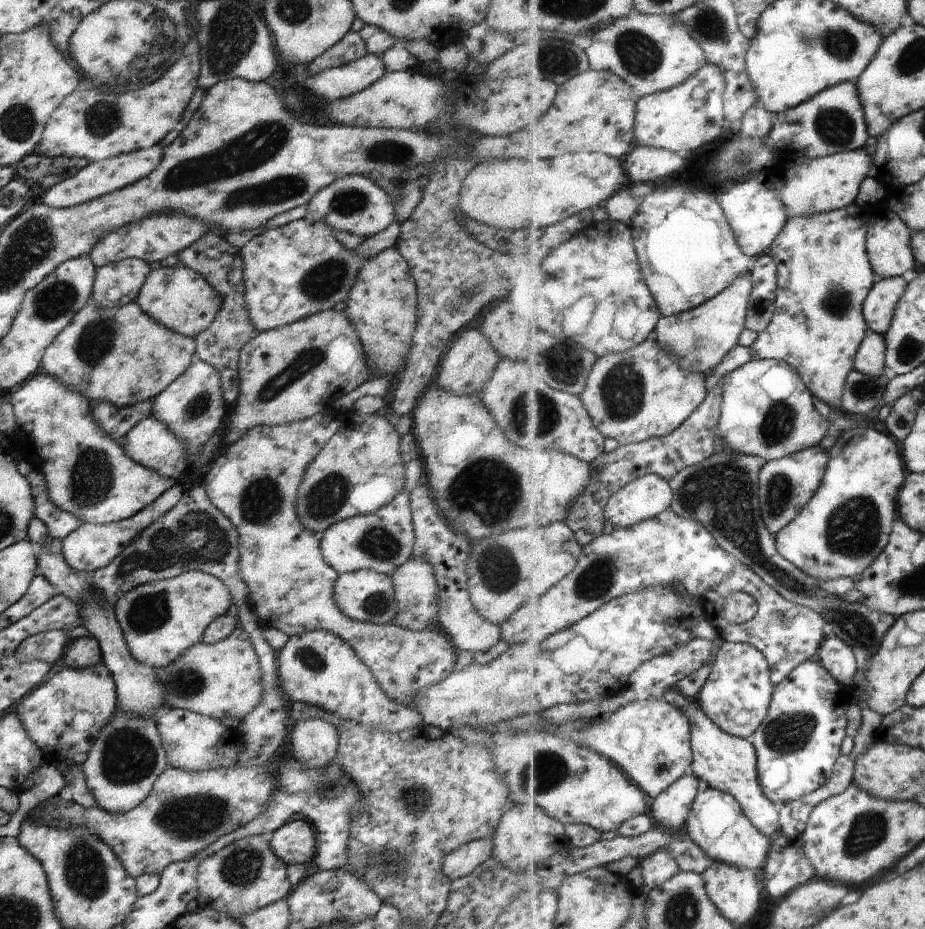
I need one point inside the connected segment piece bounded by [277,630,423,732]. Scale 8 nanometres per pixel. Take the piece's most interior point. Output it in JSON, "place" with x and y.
{"place":[318,668]}

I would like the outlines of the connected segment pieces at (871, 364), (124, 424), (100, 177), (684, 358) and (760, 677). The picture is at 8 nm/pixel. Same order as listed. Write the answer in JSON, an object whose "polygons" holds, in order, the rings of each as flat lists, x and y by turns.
{"polygons":[[[871,331,862,344,857,356,857,369,868,376,884,376,889,372,886,366,887,344,885,336]],[[154,398,145,402,136,402,132,406,118,408,112,402,95,400,90,404,94,420,98,420,100,428,110,435,112,440,122,442,125,436,138,422,152,417]],[[156,144,151,148,138,150,137,152,91,162,83,170,74,174,72,178,68,178,60,182,60,184,52,186,52,188,44,194,43,204,54,209,78,207,84,203,96,200,100,198,100,196,106,196,106,194,110,194,110,192,122,190,122,188,136,184,138,180,149,176,154,171,154,168,158,167,158,164,162,161,163,154,164,146,162,146,162,144]],[[752,274,738,278,730,288,714,299,708,300,699,308,683,314,662,316,655,338,674,352,684,368,690,372,702,372,707,378,728,358,728,354,740,342,742,332,747,329,750,300,753,299,754,280]],[[725,641,697,701,724,732,750,739,769,716,775,691,773,670,765,654,754,645]]]}

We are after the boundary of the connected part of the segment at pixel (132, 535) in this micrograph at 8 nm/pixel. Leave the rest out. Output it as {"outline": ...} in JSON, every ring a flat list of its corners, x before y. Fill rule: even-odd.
{"outline":[[177,482,170,490,167,490,160,496,154,503,148,504,141,512,138,512,135,516,126,520,108,523,104,525,95,523,82,523,82,526,78,530,66,536,66,539,62,541,62,557,66,560,66,564,76,570,76,572,92,572,100,568,104,568,110,564,116,556,127,545,131,545,131,542,138,537,138,534,148,528,152,522,155,522,160,516,164,516,166,512,169,512,180,500,182,500,182,494,184,489,180,482]]}

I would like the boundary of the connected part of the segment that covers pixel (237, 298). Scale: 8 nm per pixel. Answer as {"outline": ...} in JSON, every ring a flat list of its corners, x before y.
{"outline":[[208,232,198,242,177,255,180,258,179,264,202,274,221,297,222,305,213,324,195,337,195,358,218,370,225,402,228,405,234,404,238,398,238,386,240,386,238,375,240,350,257,334,256,328,252,326,248,318,247,305,244,304,244,294,247,294,247,289,244,288,244,280,242,280,244,264,240,249,227,242,224,236]]}

